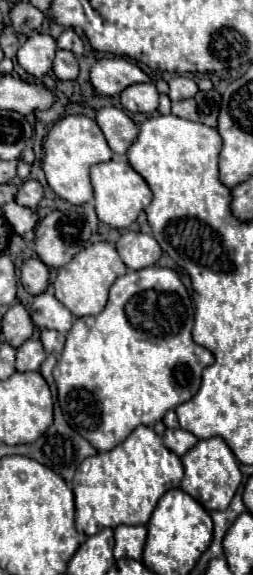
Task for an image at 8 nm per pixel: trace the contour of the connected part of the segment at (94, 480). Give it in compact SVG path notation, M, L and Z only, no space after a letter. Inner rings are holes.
M140 425L136 427L124 443L114 447L112 451L96 453L80 463L72 481L74 503L76 503L76 529L84 535L96 535L104 527L118 525L146 525L158 499L168 491L180 485L180 477L184 477L184 467L180 465L180 457L164 447L162 437L154 433L154 429Z

